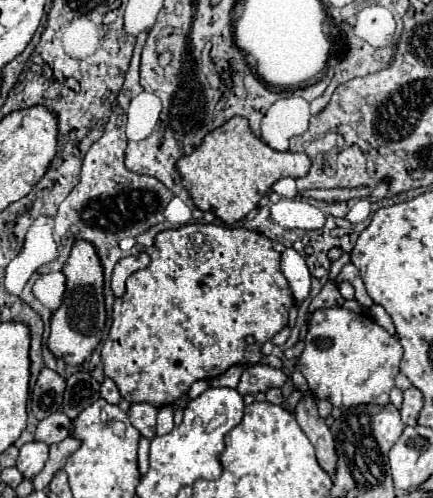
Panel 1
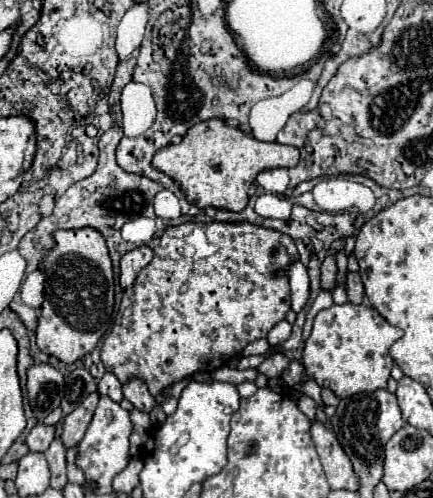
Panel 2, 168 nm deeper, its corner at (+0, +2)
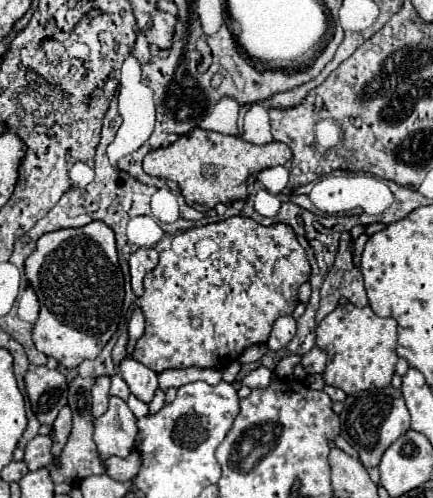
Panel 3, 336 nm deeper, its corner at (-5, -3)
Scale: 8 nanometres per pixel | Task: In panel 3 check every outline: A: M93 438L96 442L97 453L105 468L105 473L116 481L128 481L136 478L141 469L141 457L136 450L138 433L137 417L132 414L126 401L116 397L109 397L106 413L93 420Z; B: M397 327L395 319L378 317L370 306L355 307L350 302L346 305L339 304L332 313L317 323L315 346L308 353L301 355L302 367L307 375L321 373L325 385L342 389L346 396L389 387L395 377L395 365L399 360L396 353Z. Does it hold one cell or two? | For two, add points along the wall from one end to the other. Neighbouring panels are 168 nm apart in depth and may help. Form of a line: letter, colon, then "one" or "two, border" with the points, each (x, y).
A: two, border (135, 449), (125, 457), (110, 456), (103, 462)
B: two, border (315, 346), (318, 346), (326, 355), (325, 367), (321, 374)

